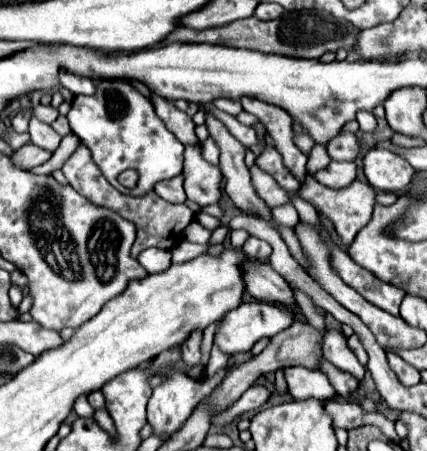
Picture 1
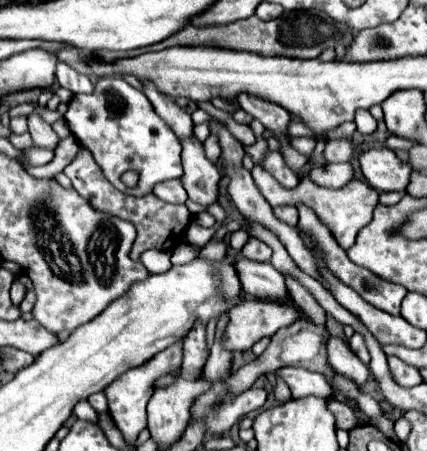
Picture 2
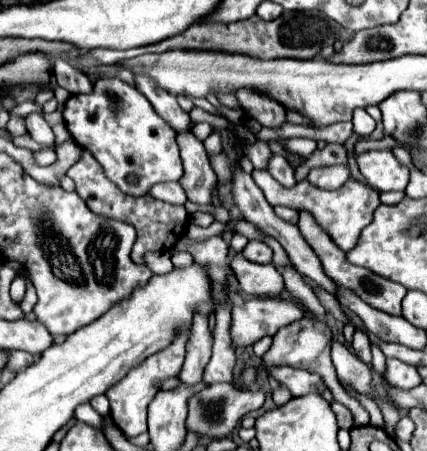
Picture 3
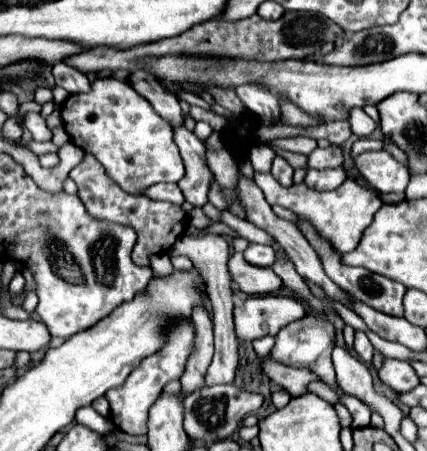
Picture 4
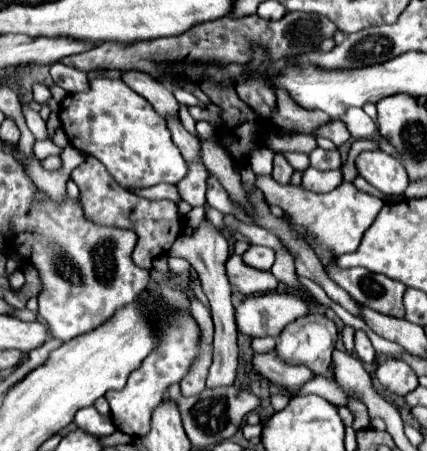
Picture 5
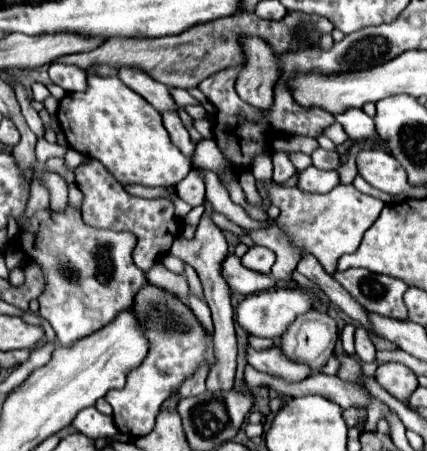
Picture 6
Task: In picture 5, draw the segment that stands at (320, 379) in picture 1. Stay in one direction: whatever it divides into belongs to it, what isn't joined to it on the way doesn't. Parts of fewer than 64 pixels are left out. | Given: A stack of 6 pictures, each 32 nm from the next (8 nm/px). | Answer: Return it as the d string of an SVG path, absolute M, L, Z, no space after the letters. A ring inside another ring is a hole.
M268 352L268 354L254 354L254 360L252 360L254 368L266 376L270 382L274 384L280 384L284 388L288 388L288 392L292 396L296 396L300 392L300 388L312 380L314 372L310 368L304 368L304 366L290 366L286 362L282 362L280 358L276 358L274 352Z

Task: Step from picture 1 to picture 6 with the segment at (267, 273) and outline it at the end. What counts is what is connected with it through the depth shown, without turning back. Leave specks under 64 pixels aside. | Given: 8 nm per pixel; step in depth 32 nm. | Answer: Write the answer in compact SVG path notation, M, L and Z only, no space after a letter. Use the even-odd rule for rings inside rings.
M230 254L228 260L224 260L224 278L228 280L230 288L248 296L248 294L256 294L262 290L270 290L276 286L276 280L270 274L262 274L262 272L252 272L250 268L244 268L242 260L236 254Z

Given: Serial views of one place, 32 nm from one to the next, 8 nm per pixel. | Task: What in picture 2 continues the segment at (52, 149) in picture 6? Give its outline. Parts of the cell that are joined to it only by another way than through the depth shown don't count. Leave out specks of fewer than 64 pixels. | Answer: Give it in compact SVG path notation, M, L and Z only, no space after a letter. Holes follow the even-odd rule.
M26 132L21 135L16 135L11 133L8 139L13 144L13 146L16 147L17 149L24 149L35 146L29 132Z

